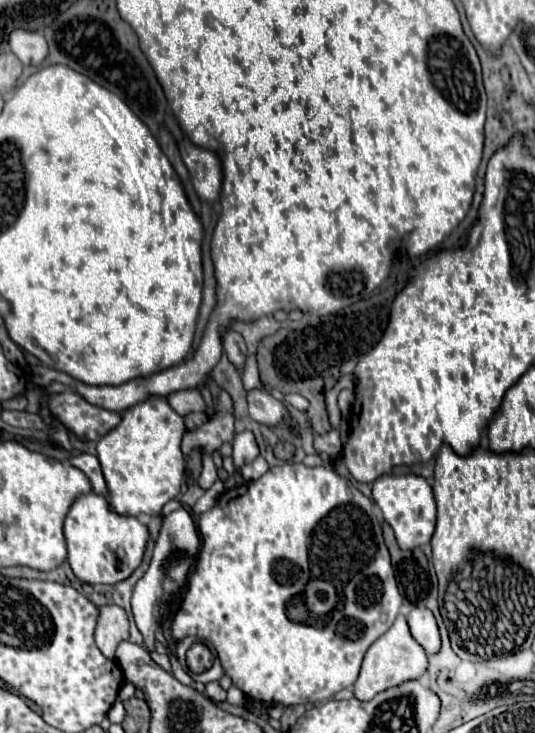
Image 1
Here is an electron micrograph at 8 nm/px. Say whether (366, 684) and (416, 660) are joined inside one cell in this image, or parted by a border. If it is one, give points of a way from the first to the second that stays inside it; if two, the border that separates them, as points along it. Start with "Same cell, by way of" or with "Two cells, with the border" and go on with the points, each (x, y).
Same cell, by way of (402, 670)

